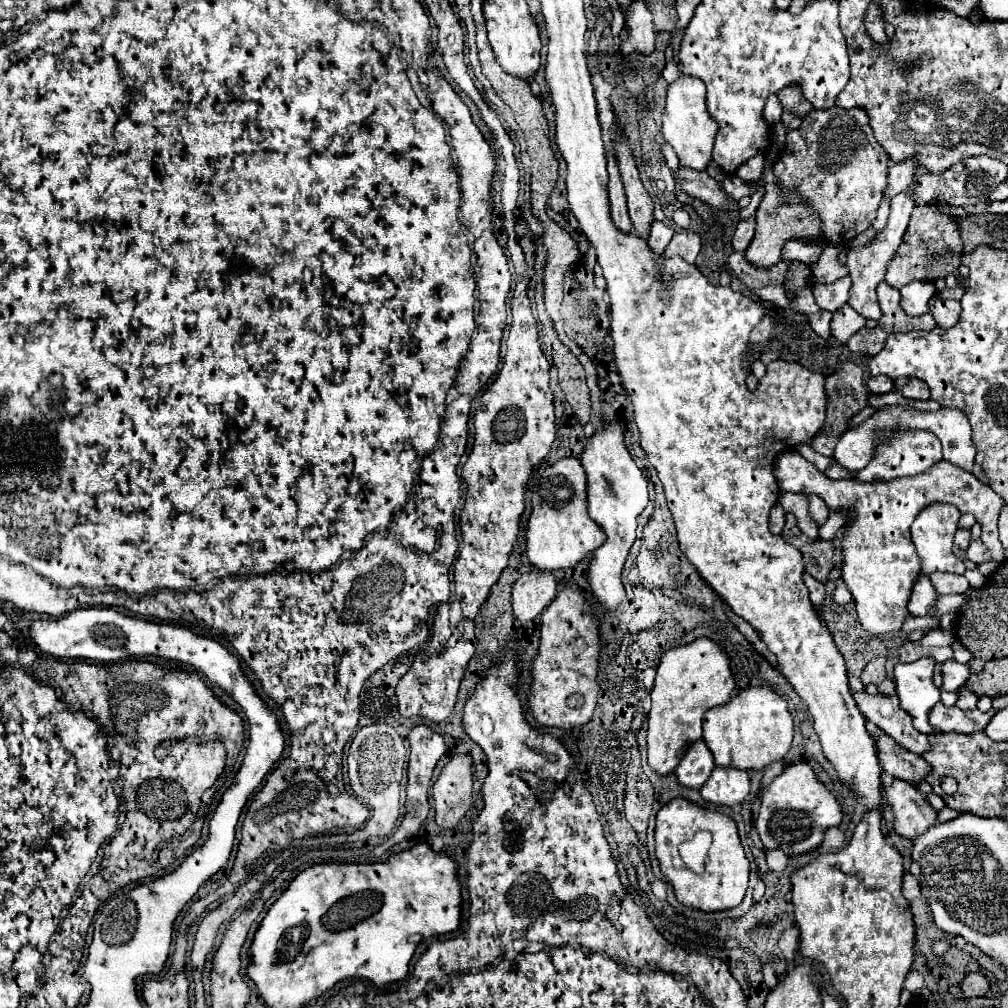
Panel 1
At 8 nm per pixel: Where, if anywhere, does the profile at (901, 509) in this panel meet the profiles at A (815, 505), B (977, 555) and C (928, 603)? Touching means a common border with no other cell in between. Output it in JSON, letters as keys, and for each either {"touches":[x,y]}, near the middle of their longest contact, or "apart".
{"A":{"touches":[822,499]},"B":{"touches":[987,548]},"C":{"touches":[911,593]}}

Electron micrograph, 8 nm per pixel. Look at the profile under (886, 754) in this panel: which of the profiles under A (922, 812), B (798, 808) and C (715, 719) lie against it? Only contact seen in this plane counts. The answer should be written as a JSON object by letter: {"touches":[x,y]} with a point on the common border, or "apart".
{"A":{"touches":[906,781]},"B":"apart","C":"apart"}

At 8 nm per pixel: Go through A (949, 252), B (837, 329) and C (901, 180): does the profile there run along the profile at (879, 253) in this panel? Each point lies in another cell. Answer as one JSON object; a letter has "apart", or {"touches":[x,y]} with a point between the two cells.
{"A":{"touches":[900,244]},"B":{"touches":[856,310]},"C":{"touches":[900,192]}}

